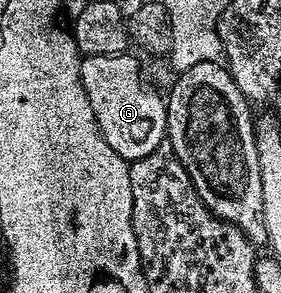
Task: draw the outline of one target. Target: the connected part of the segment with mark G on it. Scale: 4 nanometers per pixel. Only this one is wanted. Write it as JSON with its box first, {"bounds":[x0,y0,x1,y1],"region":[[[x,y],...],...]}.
{"bounds":[79,54,167,164],"region":[[[133,54],[86,56],[79,64],[81,84],[85,88],[85,96],[89,96],[89,108],[93,108],[97,128],[101,136],[105,136],[105,144],[109,144],[109,148],[113,148],[113,152],[117,152],[117,156],[124,158],[128,164],[141,160],[141,156],[149,156],[149,152],[164,145],[167,136],[167,103],[164,95],[151,90],[150,84],[143,82],[143,70]]]}

